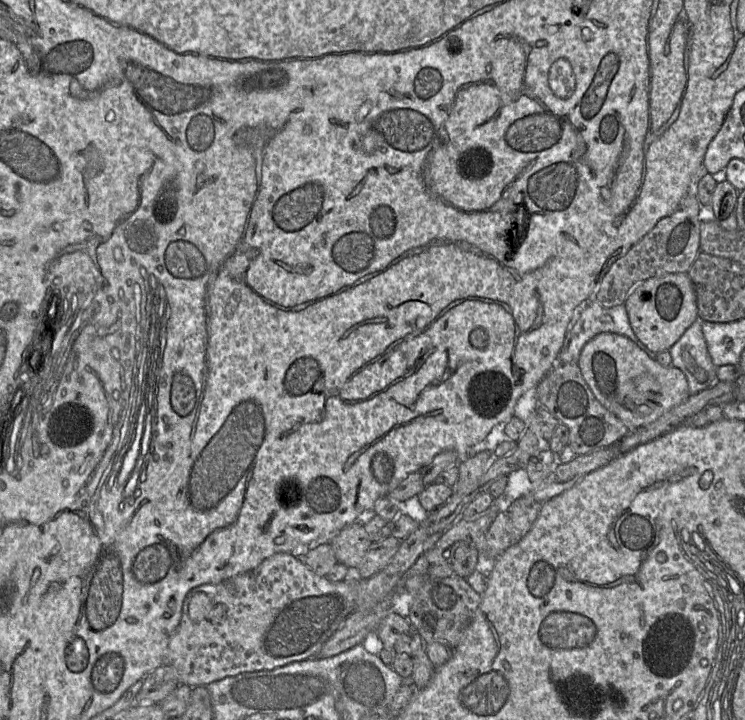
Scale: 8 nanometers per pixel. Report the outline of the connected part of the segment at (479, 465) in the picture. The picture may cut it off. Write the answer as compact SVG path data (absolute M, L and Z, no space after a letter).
M483 450L470 455L465 461L460 461L458 464L459 479L452 488L454 493L470 494L493 459L495 458L491 452Z

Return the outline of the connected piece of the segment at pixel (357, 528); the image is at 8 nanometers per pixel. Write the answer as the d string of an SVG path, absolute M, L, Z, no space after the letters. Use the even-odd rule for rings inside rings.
M361 523L342 529L330 542L338 563L358 569L372 541Z

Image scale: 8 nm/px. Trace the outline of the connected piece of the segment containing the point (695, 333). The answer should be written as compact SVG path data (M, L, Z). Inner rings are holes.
M698 317L669 349L672 365L686 376L691 395L706 390L718 382L717 367L708 353L702 331L702 322L703 320ZM695 367L701 367L707 371L708 379L706 382L702 383L696 379L693 374Z

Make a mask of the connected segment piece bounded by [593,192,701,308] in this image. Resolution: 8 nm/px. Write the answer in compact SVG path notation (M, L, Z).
M688 192L671 215L658 221L651 231L613 263L593 299L604 308L612 308L624 304L631 290L647 279L688 272L700 252L700 207L697 196Z

